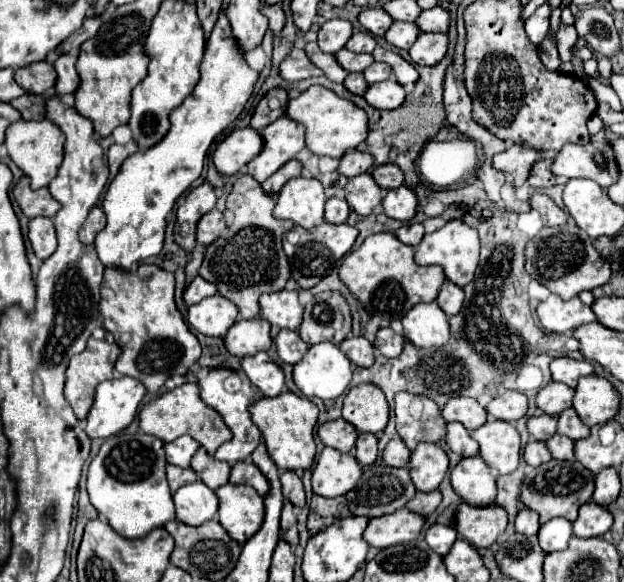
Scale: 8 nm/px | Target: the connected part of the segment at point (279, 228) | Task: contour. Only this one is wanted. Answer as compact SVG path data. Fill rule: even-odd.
M250 174L240 176L226 200L226 208L234 214L234 220L226 232L206 248L204 262L198 270L204 280L218 288L220 296L232 300L238 306L242 318L256 318L260 314L260 294L284 290L290 278L288 258L282 250L282 236L294 224L274 218L274 206L276 202L262 192L260 184Z

